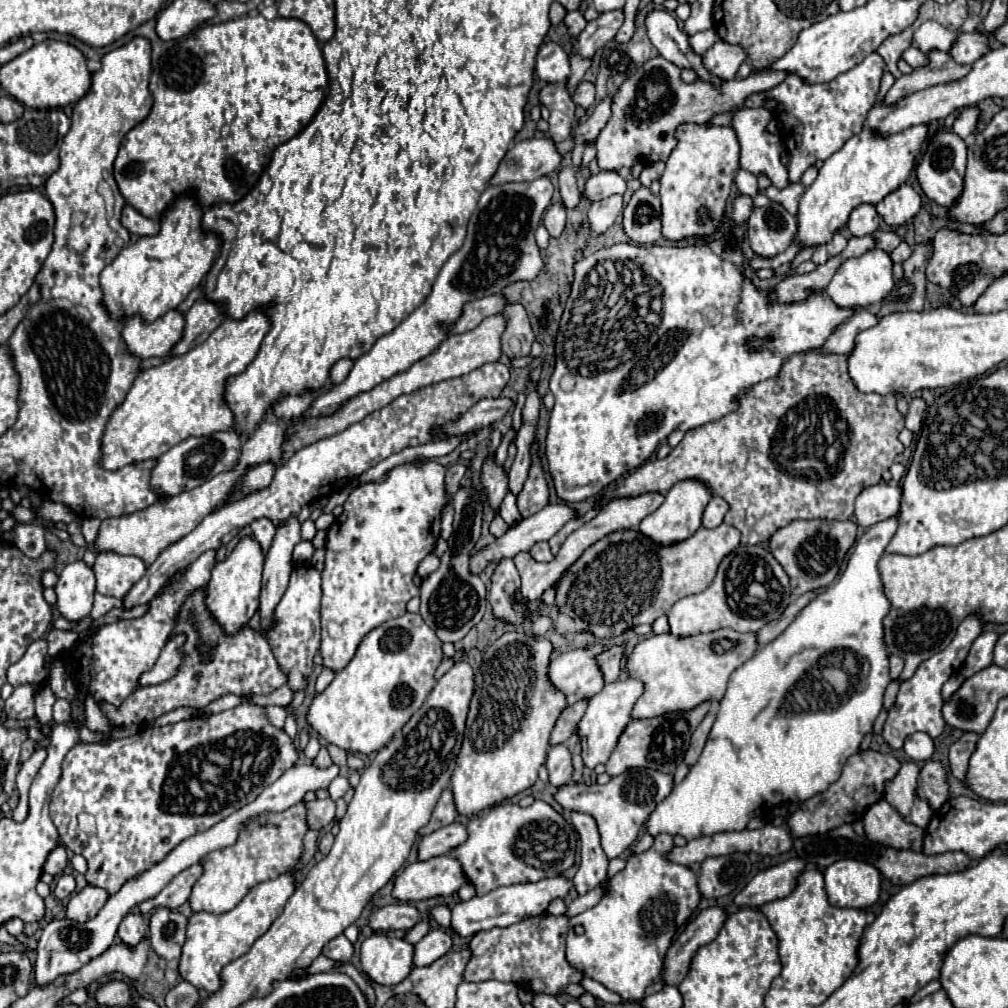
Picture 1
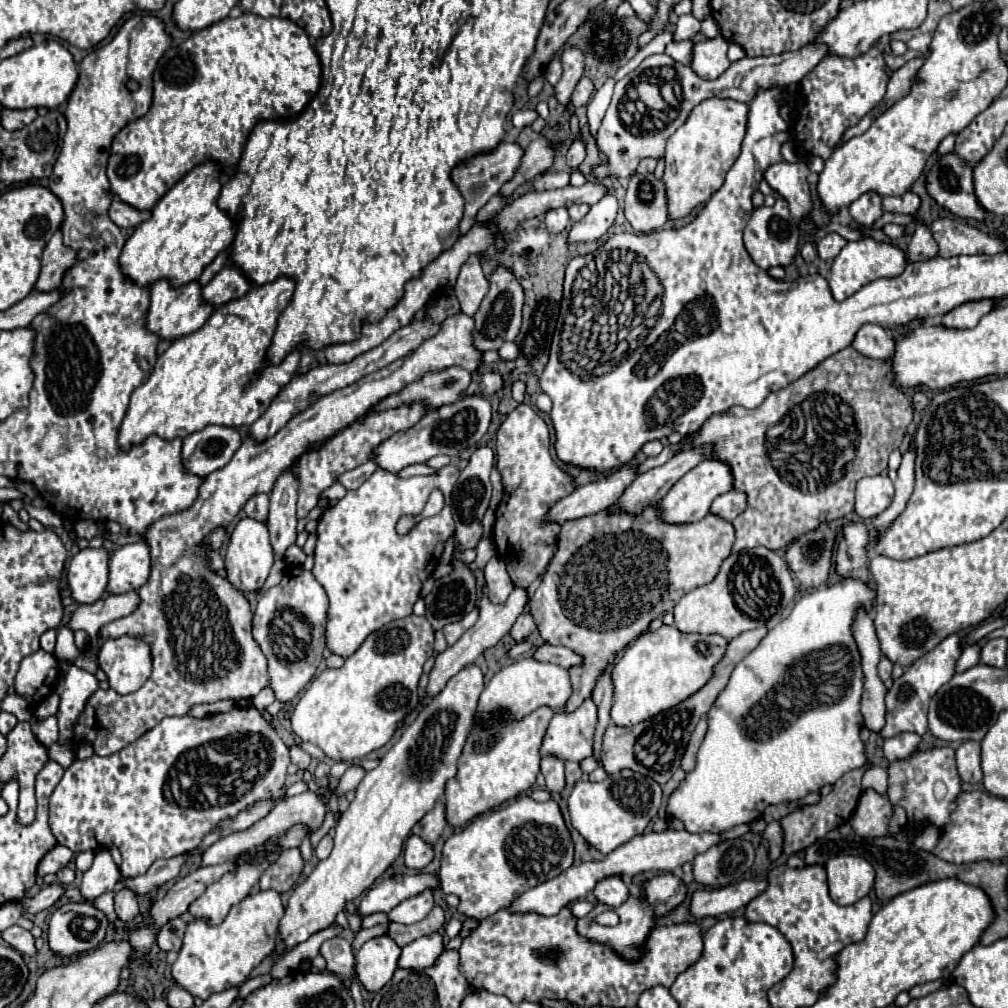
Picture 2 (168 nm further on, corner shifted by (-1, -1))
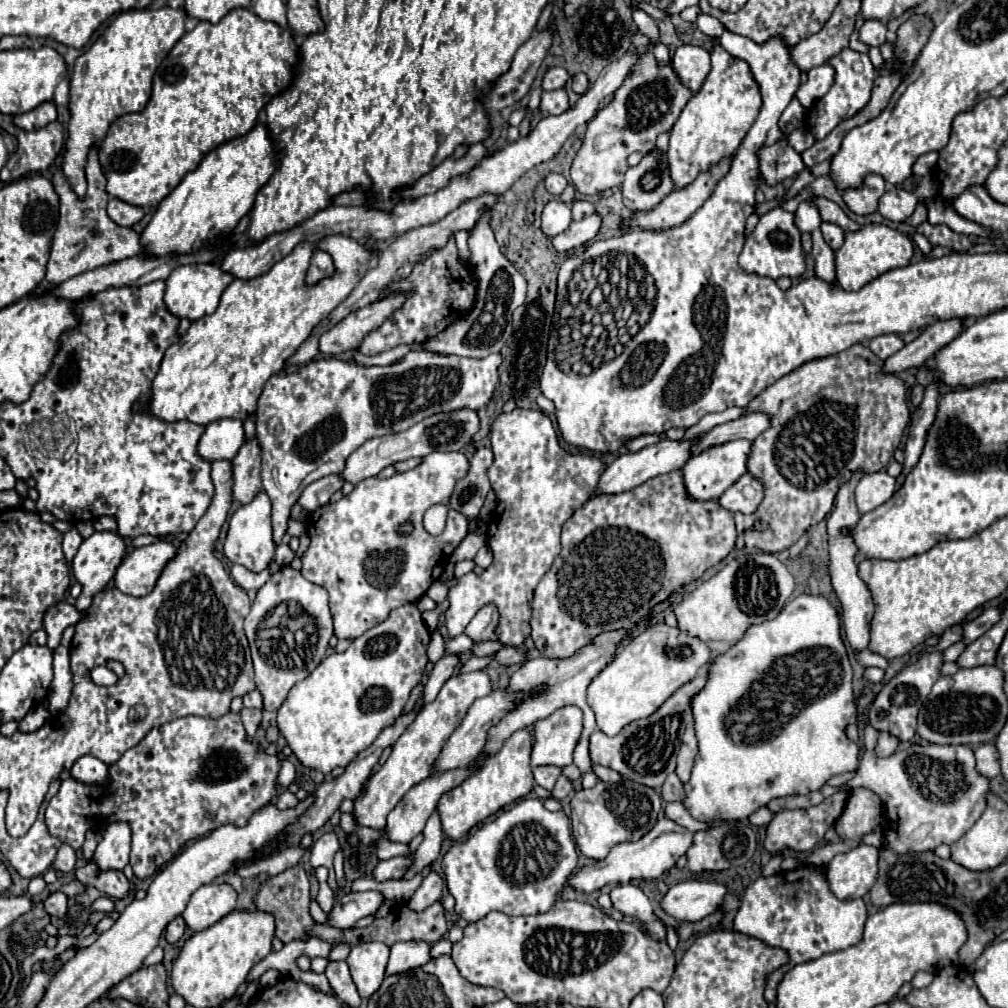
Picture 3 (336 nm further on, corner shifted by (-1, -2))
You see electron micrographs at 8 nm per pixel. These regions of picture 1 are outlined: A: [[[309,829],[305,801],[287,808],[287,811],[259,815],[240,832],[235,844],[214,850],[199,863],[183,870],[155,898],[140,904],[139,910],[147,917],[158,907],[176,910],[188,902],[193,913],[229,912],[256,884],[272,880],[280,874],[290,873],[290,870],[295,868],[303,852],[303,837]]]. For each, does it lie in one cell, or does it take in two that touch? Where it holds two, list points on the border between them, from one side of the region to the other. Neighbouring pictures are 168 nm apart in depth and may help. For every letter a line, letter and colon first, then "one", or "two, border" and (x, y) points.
A: two, border (202, 861), (202, 873), (192, 885), (187, 898), (188, 901)

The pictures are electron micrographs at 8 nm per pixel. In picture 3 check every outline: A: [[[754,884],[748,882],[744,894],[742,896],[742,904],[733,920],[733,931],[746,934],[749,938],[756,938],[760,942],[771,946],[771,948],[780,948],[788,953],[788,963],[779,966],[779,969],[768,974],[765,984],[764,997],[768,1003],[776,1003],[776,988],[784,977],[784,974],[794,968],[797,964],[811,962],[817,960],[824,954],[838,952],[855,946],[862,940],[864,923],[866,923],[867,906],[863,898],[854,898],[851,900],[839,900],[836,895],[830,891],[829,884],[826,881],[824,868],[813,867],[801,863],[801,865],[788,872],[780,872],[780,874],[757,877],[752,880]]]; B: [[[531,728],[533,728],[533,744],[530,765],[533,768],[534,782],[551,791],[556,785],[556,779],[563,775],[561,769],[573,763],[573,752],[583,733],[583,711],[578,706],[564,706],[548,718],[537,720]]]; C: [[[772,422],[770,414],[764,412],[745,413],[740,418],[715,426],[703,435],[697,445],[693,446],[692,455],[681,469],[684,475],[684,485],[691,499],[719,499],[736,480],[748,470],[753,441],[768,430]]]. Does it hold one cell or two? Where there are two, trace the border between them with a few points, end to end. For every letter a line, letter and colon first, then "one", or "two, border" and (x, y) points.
A: one
B: two, border (533, 769), (537, 765), (549, 764), (556, 765), (560, 769)
C: two, border (752, 441), (746, 438), (732, 439), (716, 445), (710, 445), (693, 455)

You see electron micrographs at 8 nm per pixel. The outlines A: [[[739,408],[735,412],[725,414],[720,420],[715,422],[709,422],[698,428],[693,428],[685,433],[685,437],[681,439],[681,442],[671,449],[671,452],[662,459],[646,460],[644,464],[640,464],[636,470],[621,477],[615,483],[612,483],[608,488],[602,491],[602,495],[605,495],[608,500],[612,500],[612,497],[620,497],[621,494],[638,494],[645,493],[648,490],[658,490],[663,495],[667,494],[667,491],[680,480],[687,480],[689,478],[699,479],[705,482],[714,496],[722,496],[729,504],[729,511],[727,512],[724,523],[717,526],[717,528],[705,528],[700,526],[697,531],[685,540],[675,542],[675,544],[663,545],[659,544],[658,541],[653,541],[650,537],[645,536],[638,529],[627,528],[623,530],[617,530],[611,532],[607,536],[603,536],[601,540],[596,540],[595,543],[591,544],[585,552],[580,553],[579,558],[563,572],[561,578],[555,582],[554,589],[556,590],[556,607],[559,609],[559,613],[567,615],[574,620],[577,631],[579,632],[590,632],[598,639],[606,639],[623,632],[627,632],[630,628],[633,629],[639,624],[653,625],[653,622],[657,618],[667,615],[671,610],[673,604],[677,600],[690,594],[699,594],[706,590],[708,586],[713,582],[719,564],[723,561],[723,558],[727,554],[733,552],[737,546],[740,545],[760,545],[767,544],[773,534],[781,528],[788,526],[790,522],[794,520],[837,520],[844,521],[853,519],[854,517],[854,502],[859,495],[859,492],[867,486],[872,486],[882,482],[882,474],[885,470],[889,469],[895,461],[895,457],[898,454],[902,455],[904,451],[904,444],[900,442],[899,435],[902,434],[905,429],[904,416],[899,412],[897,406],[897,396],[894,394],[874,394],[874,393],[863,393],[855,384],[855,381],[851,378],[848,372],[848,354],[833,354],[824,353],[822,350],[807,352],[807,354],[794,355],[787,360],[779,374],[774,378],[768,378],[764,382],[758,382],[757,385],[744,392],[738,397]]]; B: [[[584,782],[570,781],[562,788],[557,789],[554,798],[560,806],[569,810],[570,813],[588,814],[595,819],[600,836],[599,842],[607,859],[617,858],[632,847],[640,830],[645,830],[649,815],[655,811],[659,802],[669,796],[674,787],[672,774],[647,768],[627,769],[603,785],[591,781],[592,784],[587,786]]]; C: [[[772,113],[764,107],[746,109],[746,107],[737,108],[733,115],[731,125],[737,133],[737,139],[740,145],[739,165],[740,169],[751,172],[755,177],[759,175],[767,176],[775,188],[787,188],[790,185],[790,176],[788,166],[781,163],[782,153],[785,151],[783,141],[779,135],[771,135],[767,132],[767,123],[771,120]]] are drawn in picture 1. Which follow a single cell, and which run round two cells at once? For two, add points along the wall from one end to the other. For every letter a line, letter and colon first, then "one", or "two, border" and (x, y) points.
A: two, border (723, 523), (728, 523), (739, 532), (740, 544)
B: one
C: one

